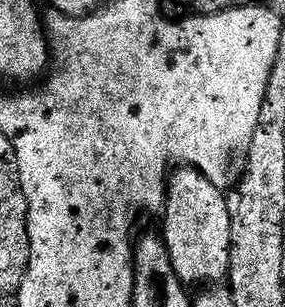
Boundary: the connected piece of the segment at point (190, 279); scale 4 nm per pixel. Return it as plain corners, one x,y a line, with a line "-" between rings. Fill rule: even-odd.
181,166
168,178
163,239
173,273
186,286
217,286
228,277
233,212
225,197
226,193
213,186
198,169

